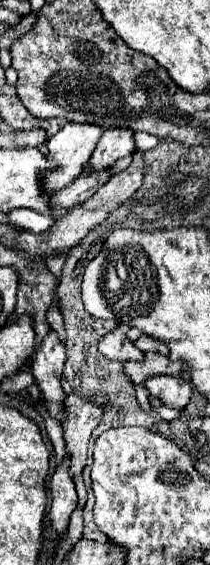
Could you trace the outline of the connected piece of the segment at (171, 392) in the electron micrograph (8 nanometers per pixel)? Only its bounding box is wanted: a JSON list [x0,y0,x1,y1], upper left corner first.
[144,376,192,410]

